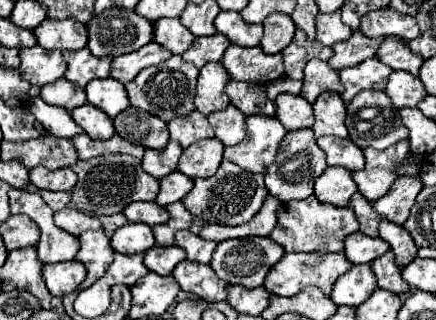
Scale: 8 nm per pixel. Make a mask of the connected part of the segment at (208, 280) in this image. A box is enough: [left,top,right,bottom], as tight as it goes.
[172,260,228,302]

